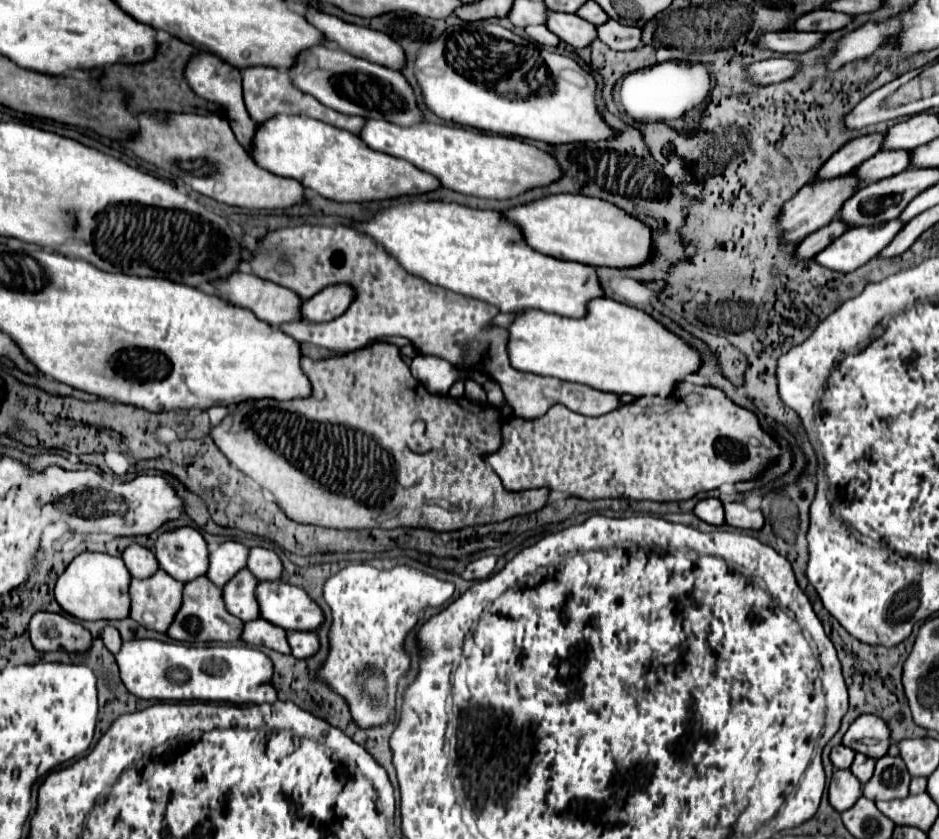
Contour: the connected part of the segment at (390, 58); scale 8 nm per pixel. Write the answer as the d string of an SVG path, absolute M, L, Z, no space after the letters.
M325 12L305 14L305 18L325 36L327 42L337 42L341 50L353 56L377 62L393 70L401 70L405 62L403 48L383 32L343 22L341 18Z

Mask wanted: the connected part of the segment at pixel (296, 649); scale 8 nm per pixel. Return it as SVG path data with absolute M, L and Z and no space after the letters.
M299 630L287 632L287 642L295 658L309 658L319 650L319 640L315 632L299 632Z

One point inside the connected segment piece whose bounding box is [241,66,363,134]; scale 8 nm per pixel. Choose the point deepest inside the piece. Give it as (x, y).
(268, 91)

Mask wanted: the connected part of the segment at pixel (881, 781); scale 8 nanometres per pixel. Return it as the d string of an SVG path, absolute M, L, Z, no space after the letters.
M883 756L877 760L873 778L863 784L863 796L871 800L895 800L909 794L909 772L899 756Z

